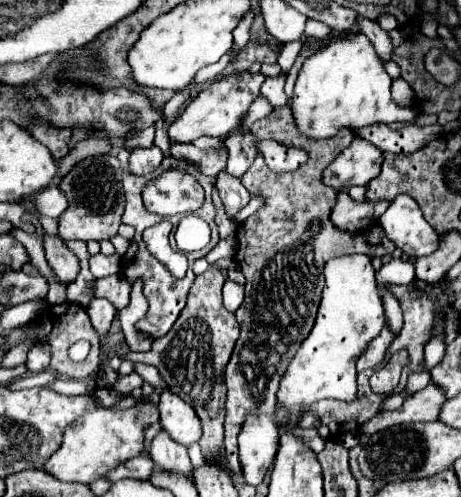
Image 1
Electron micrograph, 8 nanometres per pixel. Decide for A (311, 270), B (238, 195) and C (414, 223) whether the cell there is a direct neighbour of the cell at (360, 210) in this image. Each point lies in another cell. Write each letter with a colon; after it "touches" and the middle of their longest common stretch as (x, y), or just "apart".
A: touches (342, 228)
B: apart
C: touches (385, 210)

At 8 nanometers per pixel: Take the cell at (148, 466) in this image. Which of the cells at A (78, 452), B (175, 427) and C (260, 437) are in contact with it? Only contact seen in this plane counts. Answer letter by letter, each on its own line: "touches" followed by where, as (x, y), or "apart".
A: touches (125, 462)
B: apart
C: apart

